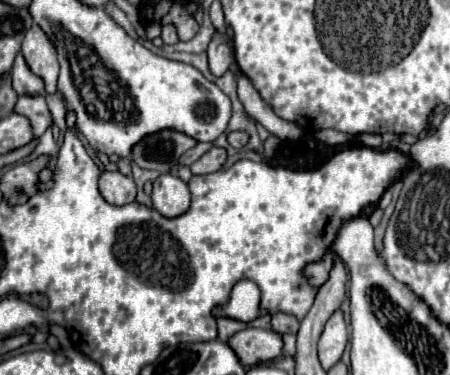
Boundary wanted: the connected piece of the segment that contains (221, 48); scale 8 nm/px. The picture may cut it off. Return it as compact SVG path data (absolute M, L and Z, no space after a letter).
M214 32L208 44L208 62L210 62L210 70L214 76L222 76L228 70L228 66L234 62L228 34Z

